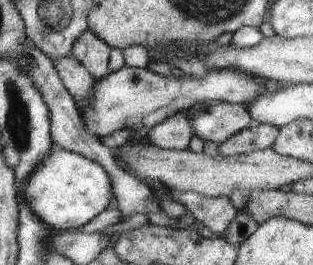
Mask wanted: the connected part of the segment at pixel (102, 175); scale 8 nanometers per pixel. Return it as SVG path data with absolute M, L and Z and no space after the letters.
M54 147L25 184L30 210L54 233L79 230L107 208L113 198L109 173L93 160Z

